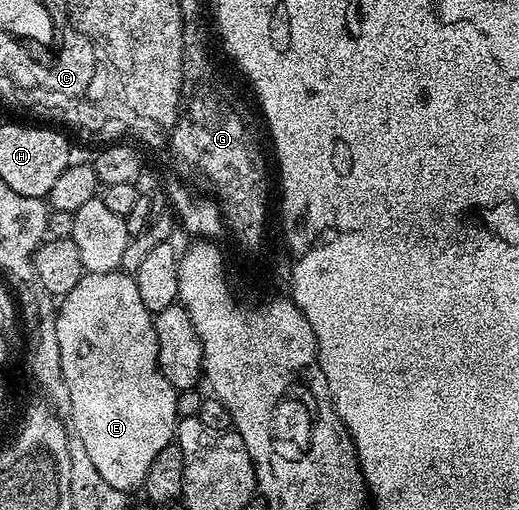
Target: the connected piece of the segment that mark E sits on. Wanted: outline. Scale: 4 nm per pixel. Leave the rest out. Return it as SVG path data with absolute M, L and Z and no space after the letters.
M121 269L103 274L83 273L82 279L61 299L57 307L56 339L59 341L60 364L62 365L63 378L67 382L69 395L71 396L71 408L68 421L74 425L73 433L78 436L84 449L88 452L89 459L96 466L100 476L116 490L131 492L145 483L148 476L148 468L152 468L152 460L160 456L165 446L171 445L176 434L176 427L180 421L176 412L176 400L178 391L172 384L168 384L166 377L158 370L158 345L156 344L156 332L154 331L154 319L148 308L144 308L144 300L140 300L140 288L136 288L136 280L133 274L123 273Z

